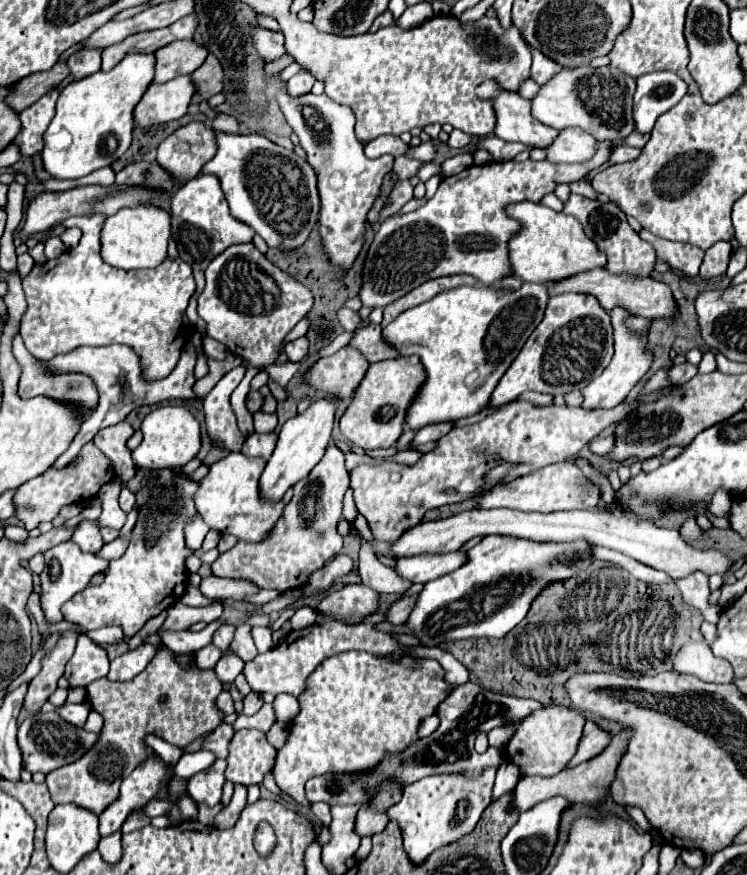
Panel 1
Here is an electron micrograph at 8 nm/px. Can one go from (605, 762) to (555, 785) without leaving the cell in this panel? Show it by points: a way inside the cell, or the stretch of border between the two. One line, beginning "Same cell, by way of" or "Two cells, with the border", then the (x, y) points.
Same cell, by way of (582, 783)

